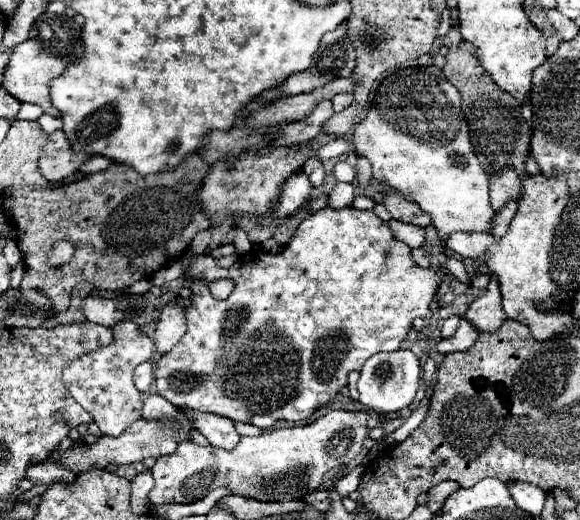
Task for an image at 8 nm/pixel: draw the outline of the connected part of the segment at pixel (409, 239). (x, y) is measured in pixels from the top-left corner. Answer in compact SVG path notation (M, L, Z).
M389 220L389 226L391 226L391 232L397 240L409 244L411 248L417 248L417 246L423 246L425 242L425 232L423 228L417 228L413 224L403 224L399 220Z

